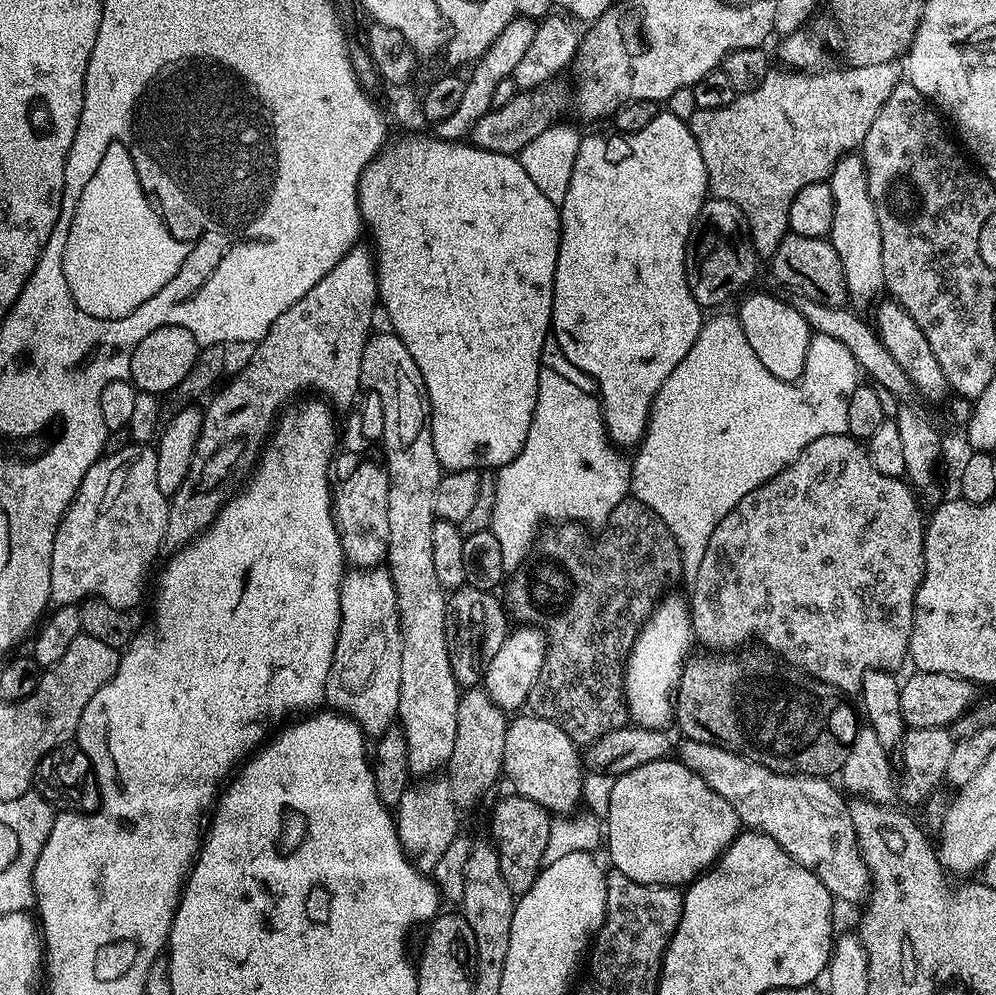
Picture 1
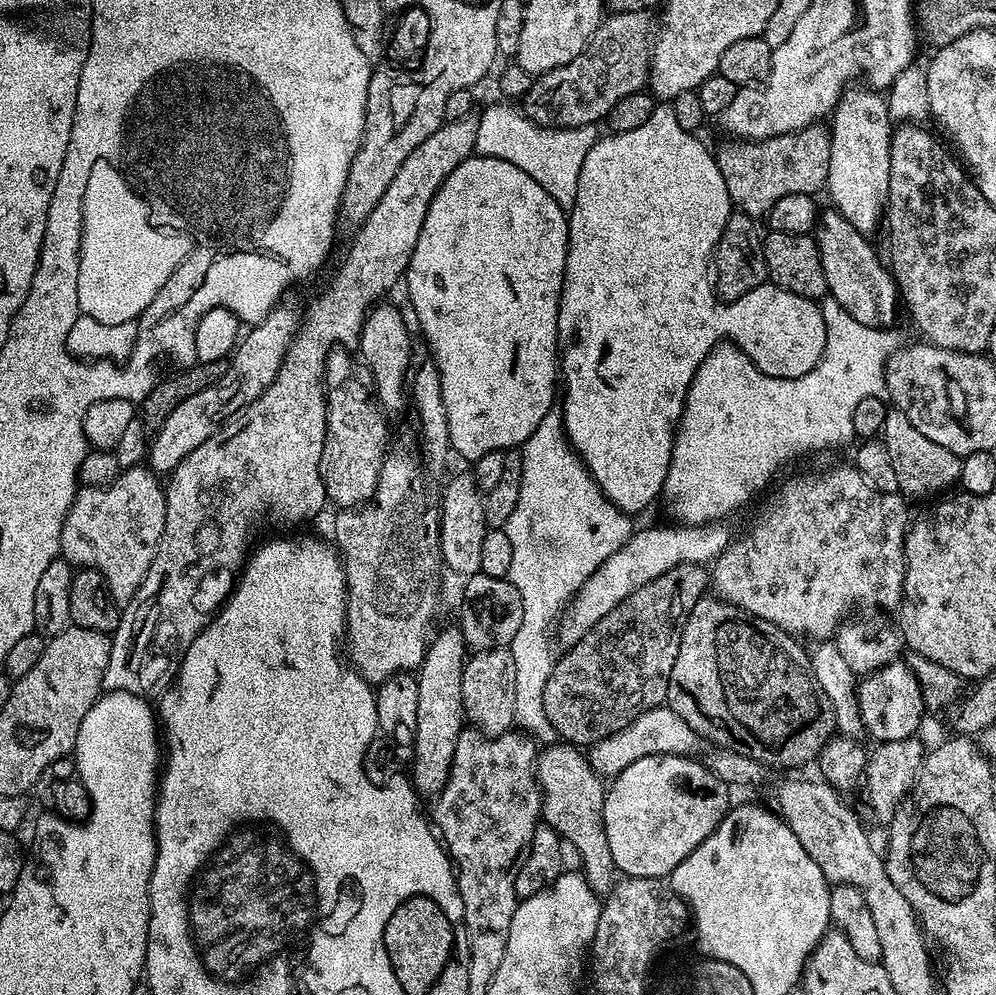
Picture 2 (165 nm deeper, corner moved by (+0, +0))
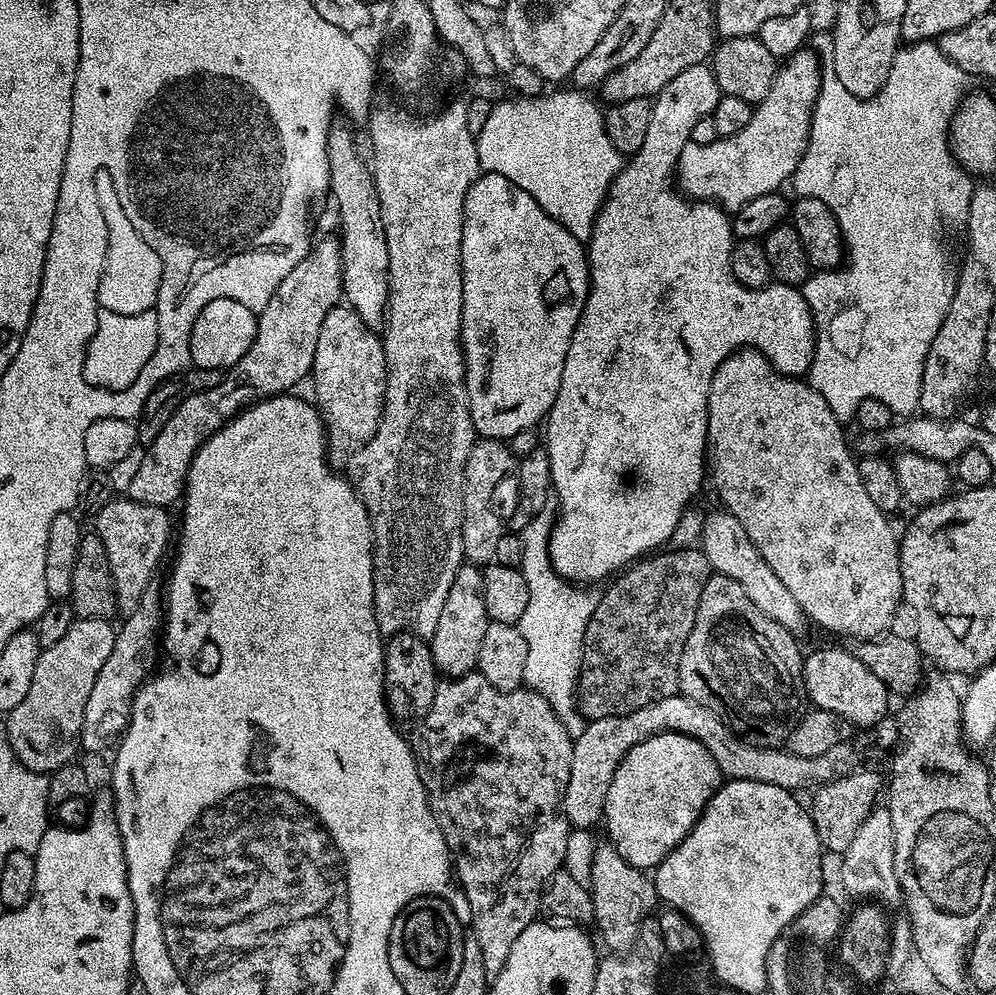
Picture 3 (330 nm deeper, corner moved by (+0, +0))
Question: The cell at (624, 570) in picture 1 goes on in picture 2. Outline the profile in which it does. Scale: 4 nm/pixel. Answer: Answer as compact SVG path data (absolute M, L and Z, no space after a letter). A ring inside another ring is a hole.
M705 565L674 566L674 570L666 570L666 574L654 578L654 582L646 582L642 590L634 590L630 598L618 602L606 618L589 630L592 636L592 664L563 664L557 659L542 694L542 706L546 710L546 718L550 718L550 726L554 726L561 741L577 746L594 745L630 726L630 722L646 710L659 708L667 701L670 670L674 670L674 658L678 658L682 630L694 606L709 588L710 572Z

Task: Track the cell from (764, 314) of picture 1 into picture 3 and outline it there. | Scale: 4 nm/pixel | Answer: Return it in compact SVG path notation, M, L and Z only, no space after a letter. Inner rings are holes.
M707 63L690 66L690 70L682 70L682 74L666 82L666 86L651 101L652 113L646 126L646 138L642 138L642 146L631 153L629 160L632 161L629 164L627 161L621 167L620 173L613 178L611 186L608 187L608 194L600 206L600 212L596 215L592 236L586 241L590 281L588 297L578 326L570 338L570 346L566 350L566 362L562 366L562 382L558 386L558 394L546 417L546 447L550 458L552 491L555 503L556 500L560 503L560 516L558 512L552 526L548 553L556 573L580 586L592 586L595 580L607 581L645 554L653 553L669 543L685 509L695 501L692 499L699 494L700 487L706 484L706 449L709 447L708 395L718 366L731 352L740 348L756 348L783 376L807 377L808 368L812 365L816 349L816 324L812 320L807 296L796 286L747 288L742 282L738 282L738 278L732 273L734 237L729 213L710 200L685 198L674 187L676 163L682 150L690 142L694 125L699 119L711 116L721 95L718 82Z

